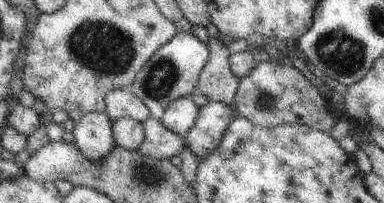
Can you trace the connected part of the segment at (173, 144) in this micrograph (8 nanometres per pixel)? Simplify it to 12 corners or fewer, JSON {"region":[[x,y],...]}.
{"region":[[149,116],[139,150],[170,160],[184,149],[183,137]]}

